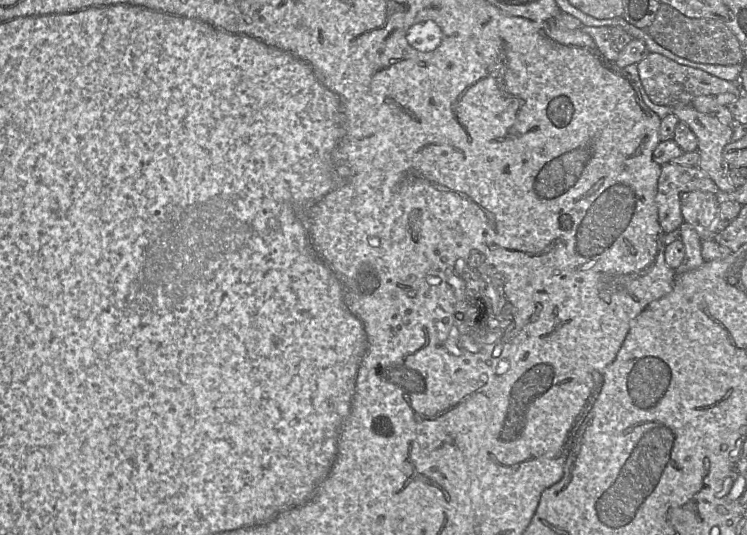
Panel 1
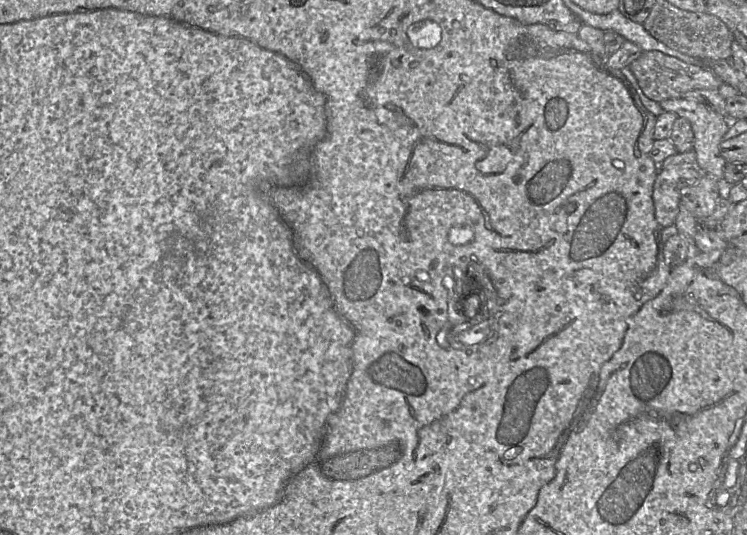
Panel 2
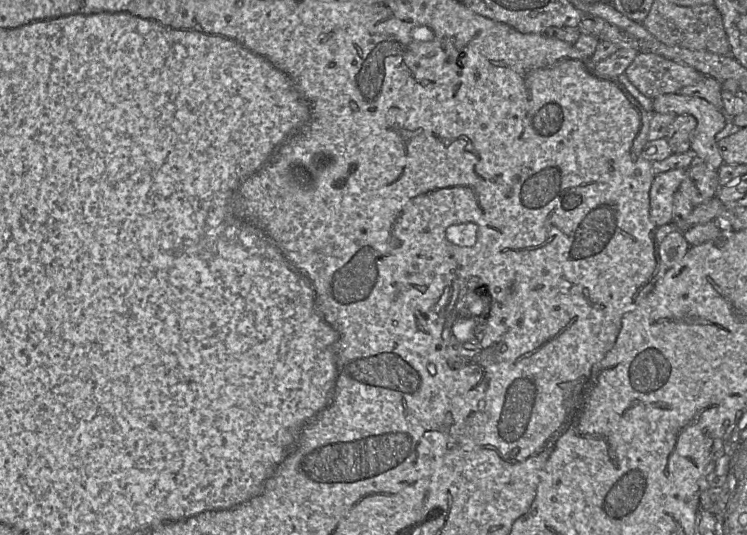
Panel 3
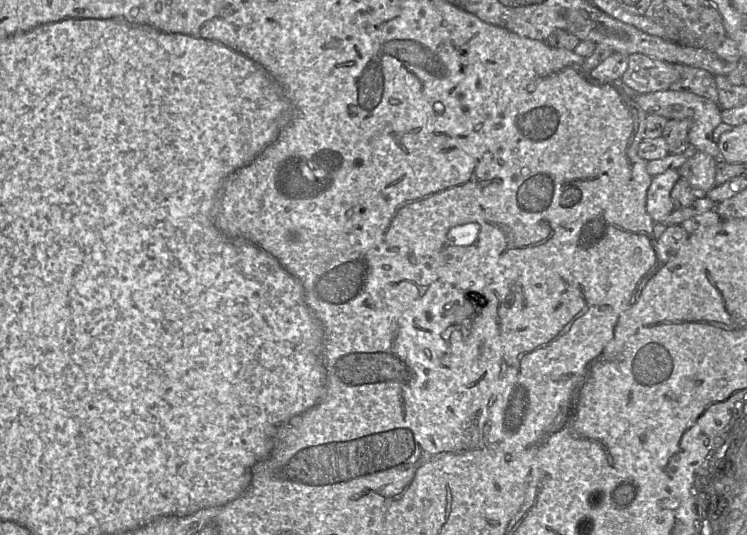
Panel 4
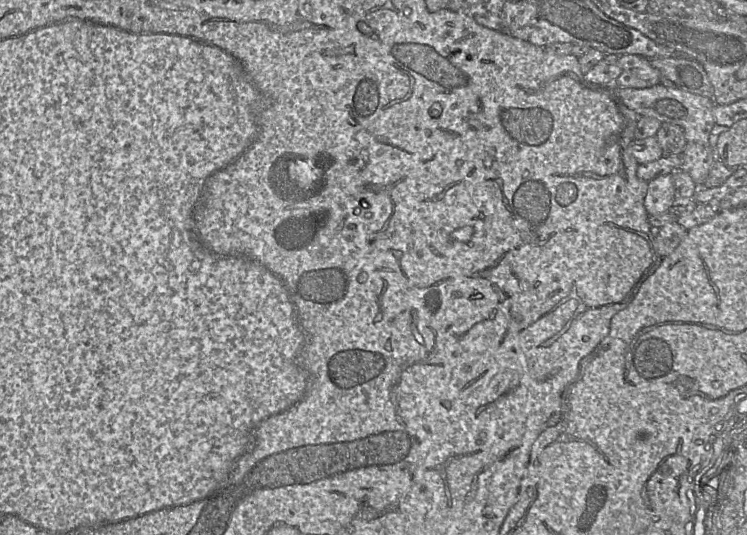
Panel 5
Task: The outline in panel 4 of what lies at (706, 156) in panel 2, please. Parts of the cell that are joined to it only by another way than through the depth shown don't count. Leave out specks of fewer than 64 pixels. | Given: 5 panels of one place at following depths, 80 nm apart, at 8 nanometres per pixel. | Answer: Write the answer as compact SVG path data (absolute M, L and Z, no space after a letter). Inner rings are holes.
M672 89L653 93L638 94L634 100L641 107L641 109L648 114L661 115L669 120L690 120L692 125L688 133L688 139L692 150L704 152L717 160L721 158L718 145L713 140L713 132L715 128L722 122L721 112L723 109L719 104L691 92L677 91Z

